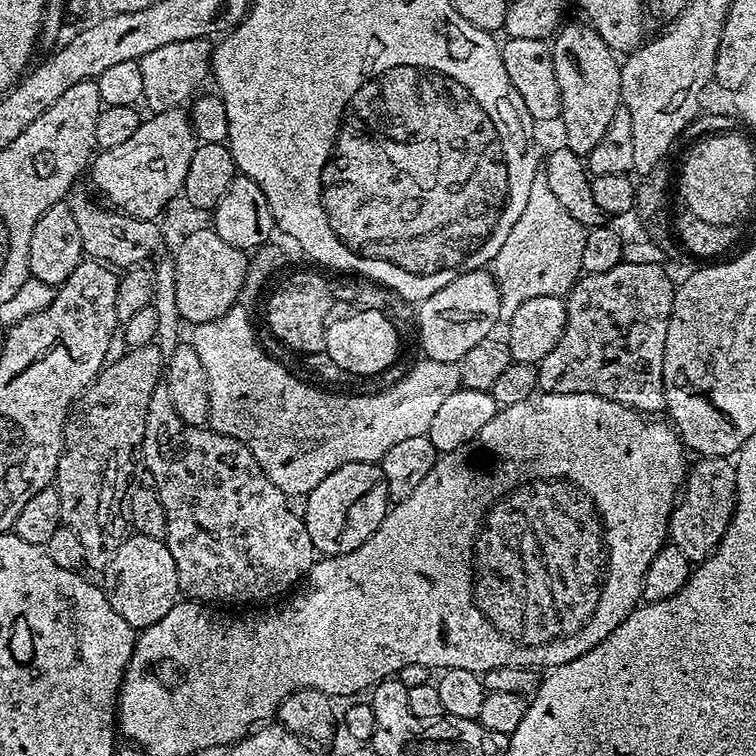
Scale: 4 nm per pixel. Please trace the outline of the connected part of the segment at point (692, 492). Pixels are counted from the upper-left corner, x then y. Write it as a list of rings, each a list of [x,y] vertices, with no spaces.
[[[702,456],[689,467],[686,487],[677,499],[668,523],[668,540],[686,554],[693,565],[700,564],[722,542],[736,513],[736,465],[727,456]]]

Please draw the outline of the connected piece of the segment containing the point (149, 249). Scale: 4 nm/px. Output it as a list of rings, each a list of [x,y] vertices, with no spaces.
[[[73,187],[66,197],[66,203],[76,219],[85,257],[101,260],[103,264],[116,270],[127,270],[148,262],[146,260],[155,252],[165,251],[164,238],[156,220],[143,220],[127,216],[124,212],[117,212],[115,208],[101,203],[87,187],[86,189],[80,187]]]

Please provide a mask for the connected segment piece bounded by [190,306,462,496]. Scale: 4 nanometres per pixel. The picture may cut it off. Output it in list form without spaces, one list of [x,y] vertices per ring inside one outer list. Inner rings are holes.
[[[243,307],[231,308],[222,314],[222,318],[195,325],[191,329],[190,343],[202,361],[210,386],[208,424],[212,431],[226,434],[246,445],[270,482],[274,482],[274,486],[278,486],[278,490],[282,490],[285,496],[307,496],[314,490],[314,486],[318,486],[318,482],[322,482],[322,478],[334,474],[338,466],[346,466],[350,462],[377,463],[384,457],[386,450],[390,450],[390,446],[397,442],[405,438],[427,436],[430,421],[442,401],[462,386],[459,363],[420,358],[416,365],[412,364],[407,369],[406,376],[384,391],[364,396],[339,396],[336,390],[323,392],[299,380],[290,369],[283,368],[270,353],[264,352],[263,346],[256,341],[256,332]]]

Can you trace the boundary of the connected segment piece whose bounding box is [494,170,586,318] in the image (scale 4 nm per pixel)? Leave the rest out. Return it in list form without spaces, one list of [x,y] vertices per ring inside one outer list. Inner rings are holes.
[[[543,170],[536,173],[530,186],[530,198],[526,198],[526,210],[514,222],[502,250],[498,250],[494,261],[496,285],[500,291],[500,315],[507,318],[530,298],[543,296],[567,297],[572,285],[582,275],[582,242],[586,229],[574,222],[570,214],[550,191]]]

